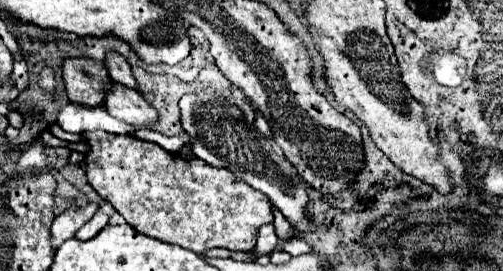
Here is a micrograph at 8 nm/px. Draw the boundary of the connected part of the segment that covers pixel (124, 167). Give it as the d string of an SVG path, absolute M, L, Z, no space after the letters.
M85 132L83 134L83 142L89 144L89 152L85 154L85 172L87 172L87 180L89 184L95 188L95 192L105 198L107 202L113 204L113 208L125 218L127 224L131 224L135 230L139 230L141 234L147 234L147 236L153 236L161 242L169 242L169 244L177 244L177 246L183 246L183 248L189 248L197 254L203 254L205 250L209 248L229 248L229 250L253 250L255 248L255 242L257 242L257 232L263 224L271 222L273 220L273 212L271 212L271 202L269 198L265 198L265 194L261 194L259 190L253 190L247 182L239 182L233 172L229 168L215 168L215 166L209 166L207 162L199 160L199 158L191 158L191 160L185 160L181 158L179 154L173 154L173 152L167 152L163 150L159 144L155 142L143 142L143 140L137 140L133 136L119 136L119 134L109 134L109 132Z

